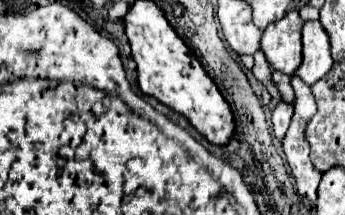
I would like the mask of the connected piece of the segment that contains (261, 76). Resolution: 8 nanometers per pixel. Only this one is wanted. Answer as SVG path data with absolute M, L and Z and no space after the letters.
M257 50L255 54L253 54L253 58L255 58L255 66L253 66L253 74L255 74L255 78L269 90L269 94L273 96L273 104L277 104L279 100L281 100L281 96L279 96L279 92L277 92L277 88L273 86L273 82L271 82L271 68L269 68L269 64L267 64L267 58L263 56L263 50Z

